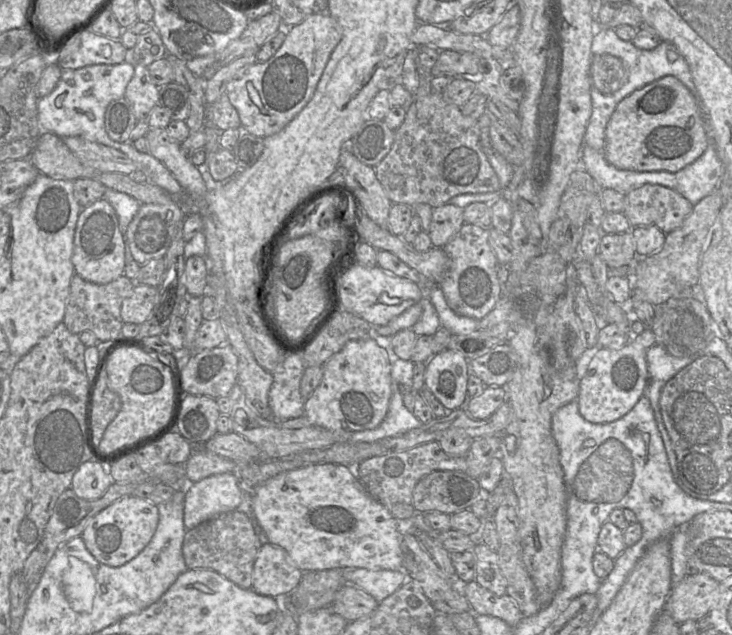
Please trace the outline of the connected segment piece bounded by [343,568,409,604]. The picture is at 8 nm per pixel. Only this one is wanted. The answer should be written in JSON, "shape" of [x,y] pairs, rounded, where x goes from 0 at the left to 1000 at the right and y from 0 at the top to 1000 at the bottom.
{"shape":[[[470,894],[471,920],[482,920],[505,935],[518,951],[537,935],[559,910],[555,901],[538,898],[505,898]]]}

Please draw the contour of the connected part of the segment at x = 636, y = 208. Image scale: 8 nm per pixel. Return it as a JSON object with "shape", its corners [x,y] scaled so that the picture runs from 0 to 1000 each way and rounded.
{"shape":[[[880,290],[854,306],[850,335],[862,357],[896,356],[911,369],[932,354],[947,324],[919,298]]]}

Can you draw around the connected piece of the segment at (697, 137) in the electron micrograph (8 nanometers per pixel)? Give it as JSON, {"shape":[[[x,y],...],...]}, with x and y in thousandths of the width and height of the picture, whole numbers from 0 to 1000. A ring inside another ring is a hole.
{"shape":[[[908,120],[867,142],[840,170],[827,205],[822,238],[831,257],[847,268],[925,271],[955,249],[970,225],[952,153],[919,120]]]}

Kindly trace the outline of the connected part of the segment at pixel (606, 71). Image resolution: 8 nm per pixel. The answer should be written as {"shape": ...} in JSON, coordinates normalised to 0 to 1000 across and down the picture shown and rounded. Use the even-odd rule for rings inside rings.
{"shape":[[[833,85],[813,87],[807,93],[806,123],[811,139],[825,150],[833,150],[855,131],[858,107],[842,88]]]}

